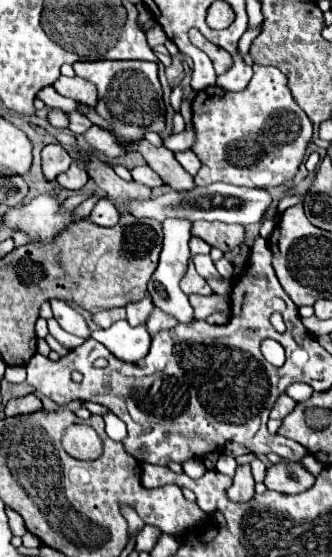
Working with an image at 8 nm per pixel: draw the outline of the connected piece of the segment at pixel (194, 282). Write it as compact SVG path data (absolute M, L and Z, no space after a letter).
M192 260L188 262L188 272L186 272L186 276L184 276L184 292L190 296L190 294L210 294L212 290L210 290L210 286L208 286L208 282L194 270L194 264L192 264Z

